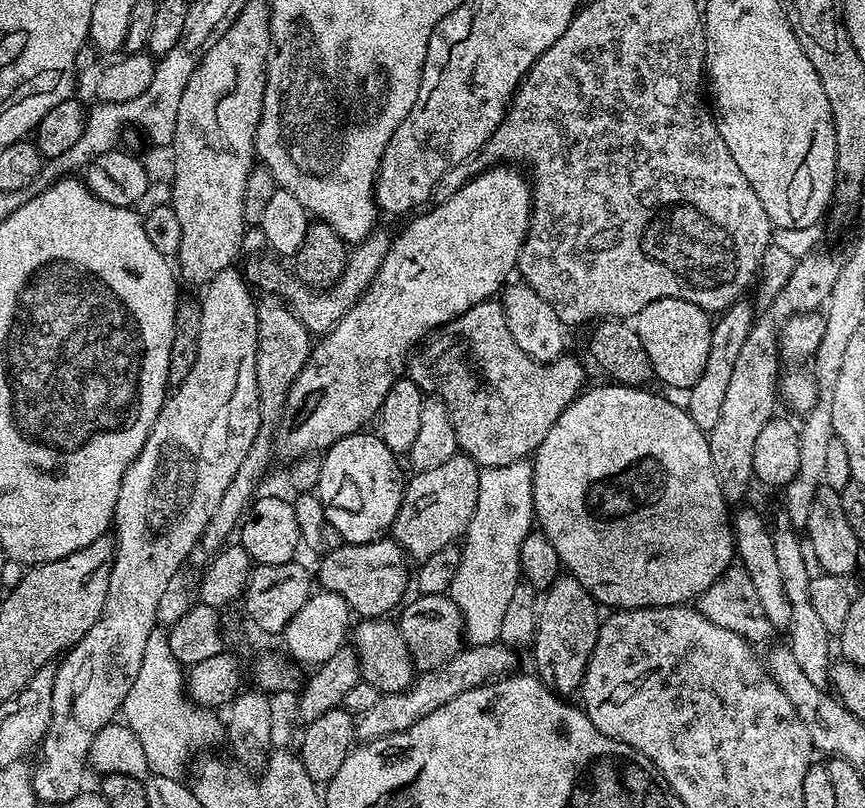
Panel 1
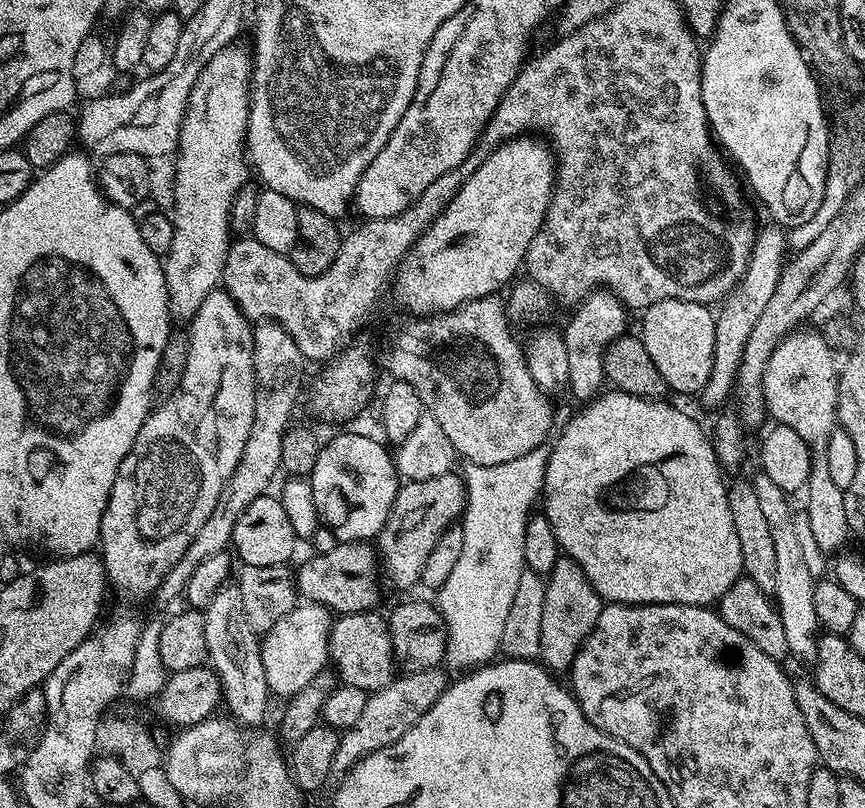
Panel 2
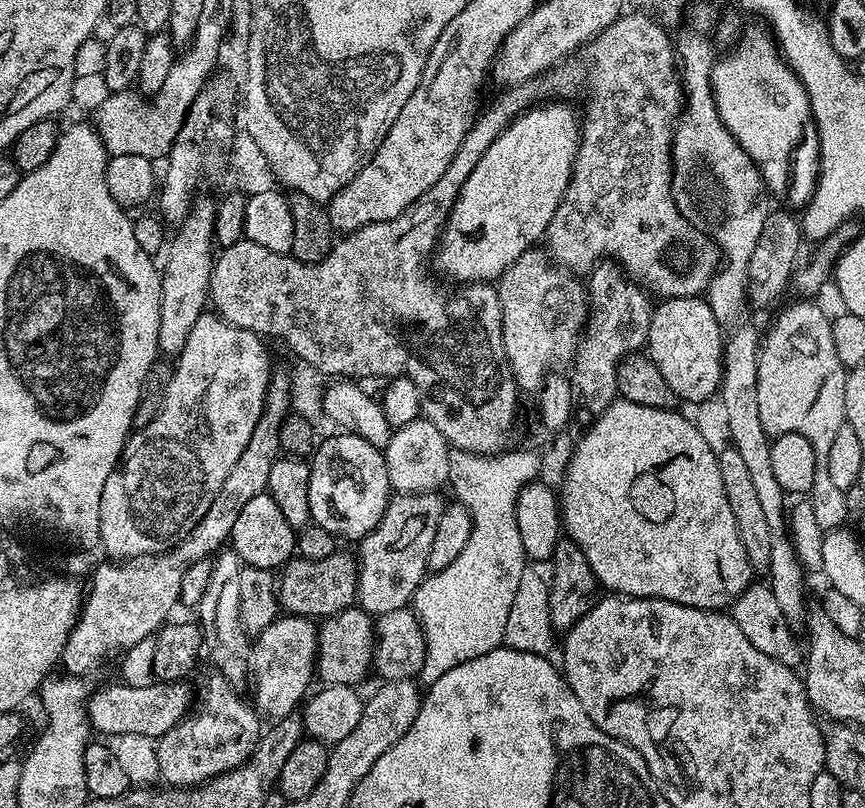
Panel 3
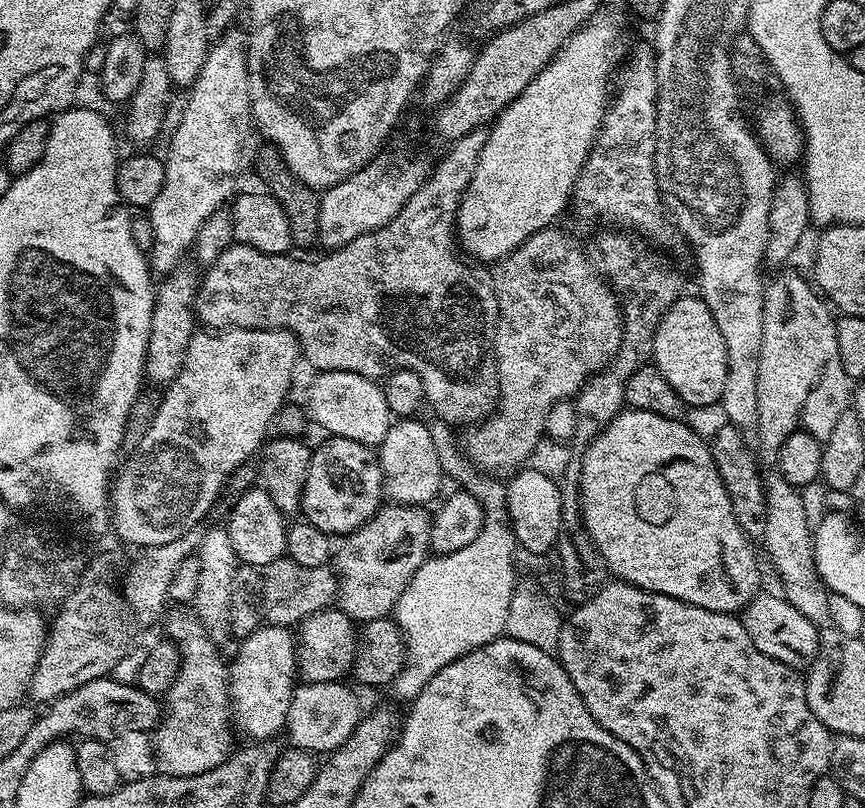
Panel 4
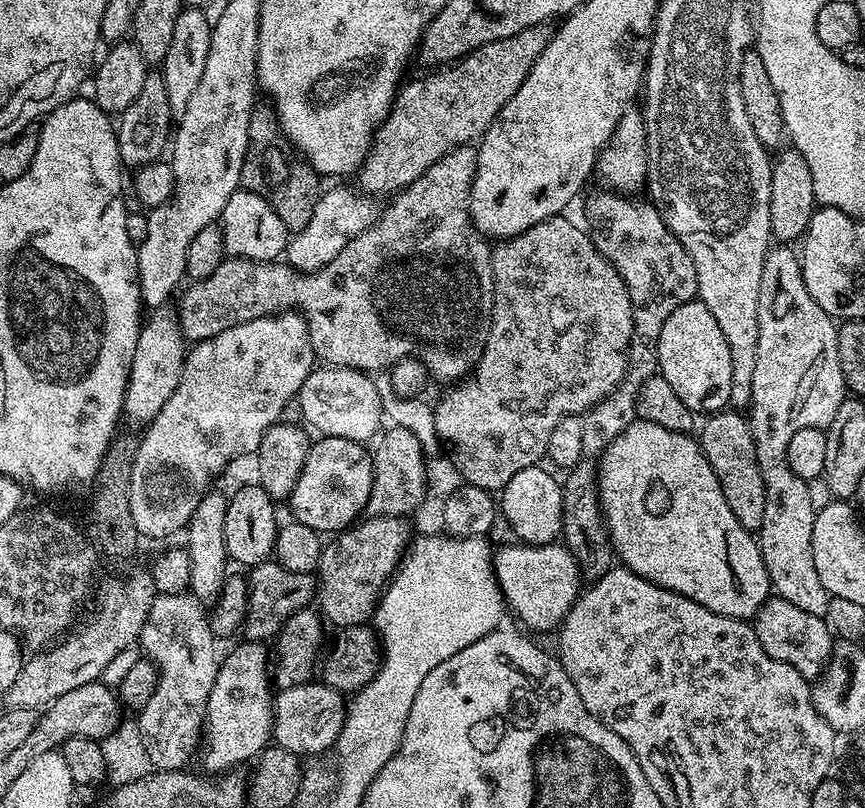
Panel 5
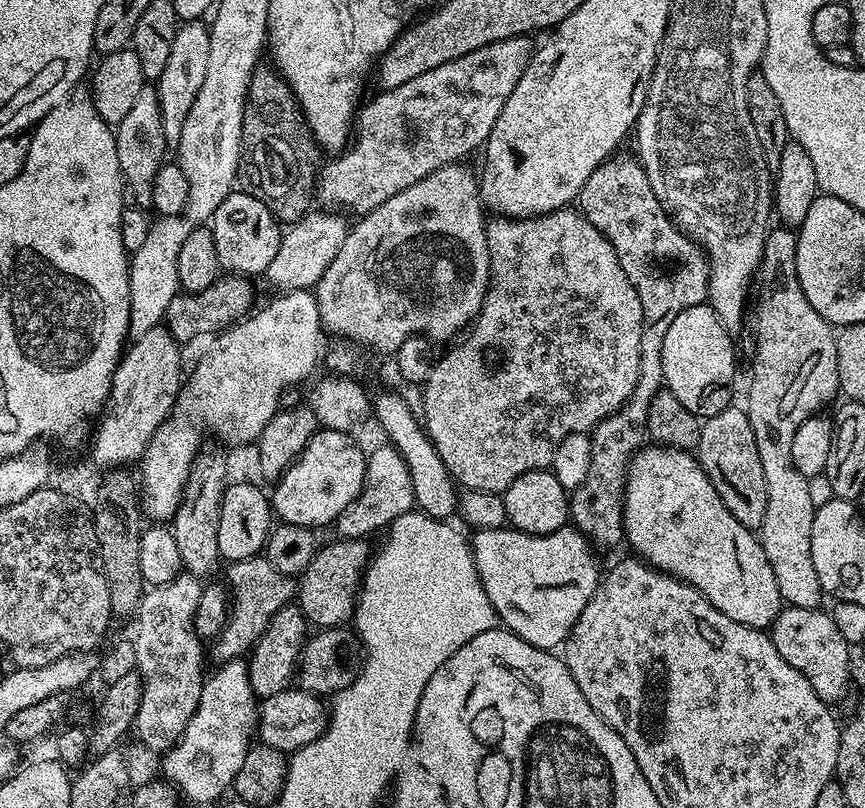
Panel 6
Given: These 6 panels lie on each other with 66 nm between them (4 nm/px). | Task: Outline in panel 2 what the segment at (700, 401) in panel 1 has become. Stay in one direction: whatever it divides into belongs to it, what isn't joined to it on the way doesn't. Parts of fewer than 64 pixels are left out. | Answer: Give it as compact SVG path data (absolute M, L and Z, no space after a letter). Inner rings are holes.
M780 226L771 227L764 229L761 227L757 231L750 262L746 266L742 278L724 297L719 305L720 312L718 308L715 313L714 366L710 366L710 382L706 382L706 386L698 393L698 400L701 400L708 408L722 407L727 402L728 395L733 395L738 366L742 362L742 350L746 350L746 338L750 338L754 325L762 315L762 309L770 303L770 297L774 295L774 290L778 287L778 280L790 249L785 229Z

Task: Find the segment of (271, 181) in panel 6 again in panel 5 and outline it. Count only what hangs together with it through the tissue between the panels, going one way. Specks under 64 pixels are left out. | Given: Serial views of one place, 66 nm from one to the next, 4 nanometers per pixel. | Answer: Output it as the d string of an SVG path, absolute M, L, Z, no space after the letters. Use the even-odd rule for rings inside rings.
M253 111L250 118L246 158L242 162L240 182L243 191L258 194L263 200L270 202L274 214L278 214L278 218L282 218L282 222L288 227L289 233L295 234L302 230L302 226L306 226L306 222L310 222L310 214L314 214L314 206L318 202L322 191L322 185L320 185L322 180L317 172L308 165L307 160L292 147L292 143L289 142L283 130L280 129L280 122L275 115L271 111L260 111Z

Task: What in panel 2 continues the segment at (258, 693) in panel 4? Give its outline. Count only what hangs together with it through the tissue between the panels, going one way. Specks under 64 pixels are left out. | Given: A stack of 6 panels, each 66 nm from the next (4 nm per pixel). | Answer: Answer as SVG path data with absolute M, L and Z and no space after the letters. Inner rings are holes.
M311 602L297 603L286 618L278 618L269 632L263 633L260 653L266 670L268 691L273 697L287 698L298 694L302 686L314 682L320 672L329 667L328 643L332 633L333 613L326 606Z

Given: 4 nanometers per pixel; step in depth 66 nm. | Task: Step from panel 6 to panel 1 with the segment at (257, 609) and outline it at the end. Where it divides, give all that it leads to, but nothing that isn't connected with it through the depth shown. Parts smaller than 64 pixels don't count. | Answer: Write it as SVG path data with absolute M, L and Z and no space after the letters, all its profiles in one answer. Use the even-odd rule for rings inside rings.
M391 538L371 540L369 544L343 544L341 548L333 548L323 553L324 561L320 564L318 584L325 592L336 592L348 603L353 613L357 612L360 618L384 618L395 613L405 599L404 591L410 588L410 568L408 572L409 557L403 548Z

